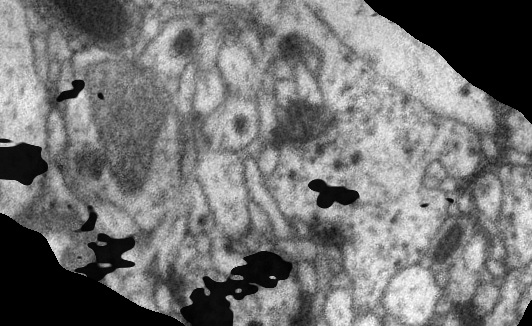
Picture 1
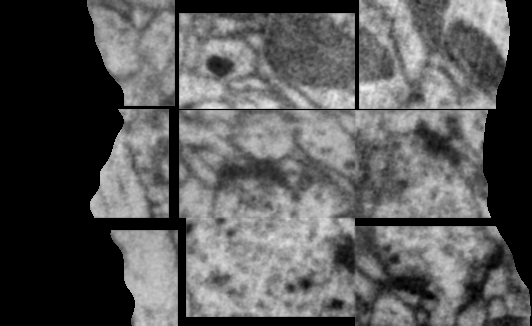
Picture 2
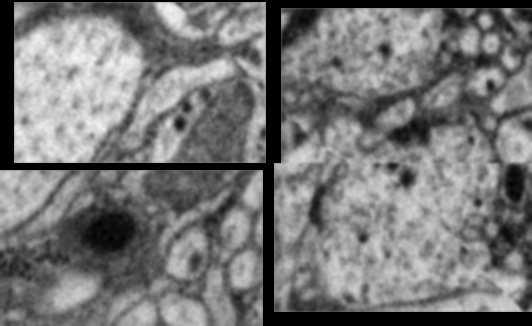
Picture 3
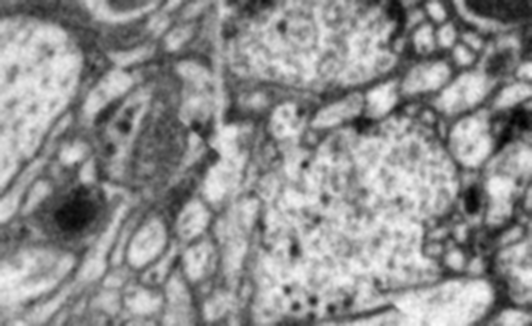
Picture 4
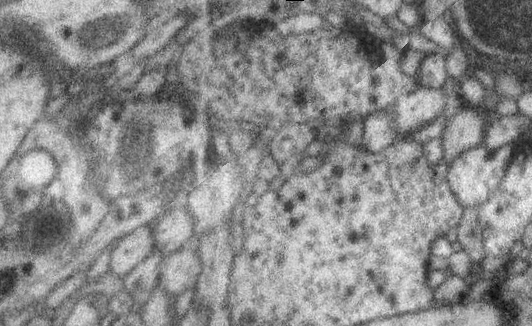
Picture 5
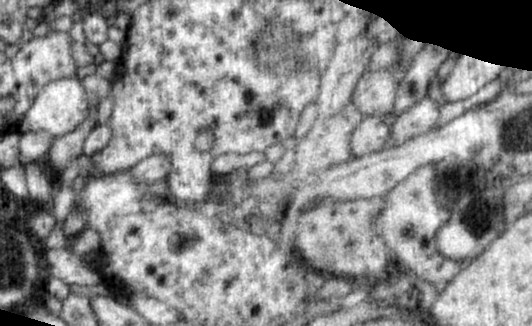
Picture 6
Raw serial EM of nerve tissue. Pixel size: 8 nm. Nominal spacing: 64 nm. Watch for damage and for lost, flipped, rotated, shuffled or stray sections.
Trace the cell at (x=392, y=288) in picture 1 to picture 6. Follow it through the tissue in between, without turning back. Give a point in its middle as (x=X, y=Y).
(x=59, y=106)

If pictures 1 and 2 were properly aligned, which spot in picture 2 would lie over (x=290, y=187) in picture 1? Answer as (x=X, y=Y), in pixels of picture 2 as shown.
(x=309, y=211)

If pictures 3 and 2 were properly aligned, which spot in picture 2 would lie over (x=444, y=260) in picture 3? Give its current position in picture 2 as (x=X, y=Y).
(x=223, y=282)

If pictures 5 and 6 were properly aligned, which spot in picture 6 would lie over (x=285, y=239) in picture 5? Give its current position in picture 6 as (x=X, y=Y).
(x=258, y=98)

